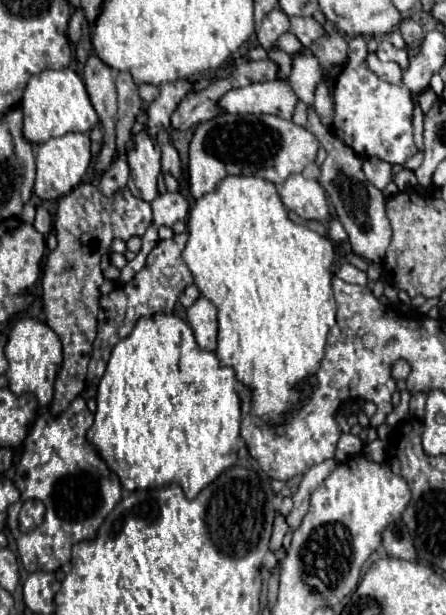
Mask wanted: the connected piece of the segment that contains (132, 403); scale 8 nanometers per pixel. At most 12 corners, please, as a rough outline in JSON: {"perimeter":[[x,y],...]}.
{"perimeter":[[139,318],[87,440],[125,490],[195,498],[237,462],[235,370]]}

